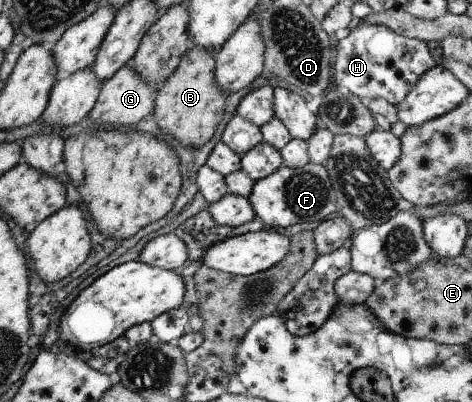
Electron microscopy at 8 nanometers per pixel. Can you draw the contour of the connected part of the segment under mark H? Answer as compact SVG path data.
M357 25L337 41L333 61L333 83L359 99L381 97L396 106L413 89L421 73L437 65L425 42L391 31L384 25Z

